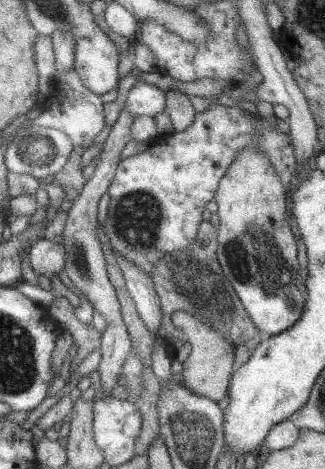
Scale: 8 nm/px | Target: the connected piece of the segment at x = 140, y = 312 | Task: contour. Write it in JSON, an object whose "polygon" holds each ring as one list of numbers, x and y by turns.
{"polygon":[[111,252,121,270,125,288,134,303,138,318,145,324,151,334,158,333,162,313,151,277,147,273,143,273,143,270,137,268,133,263,129,263,125,258,122,258,120,254]]}

